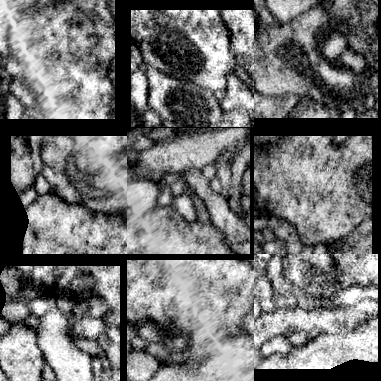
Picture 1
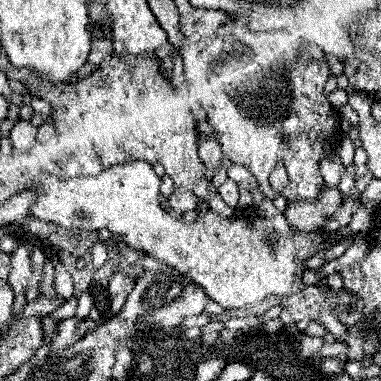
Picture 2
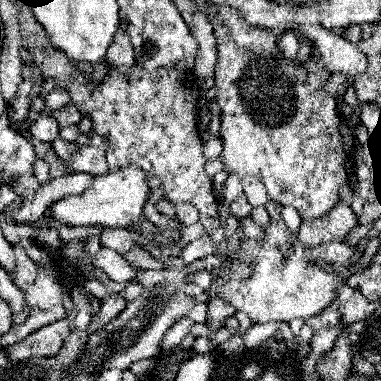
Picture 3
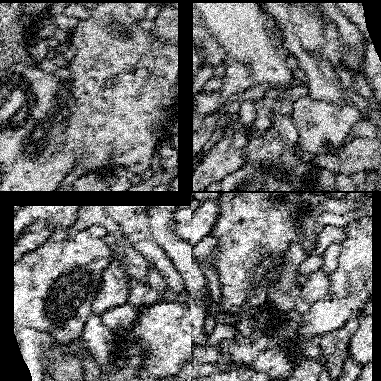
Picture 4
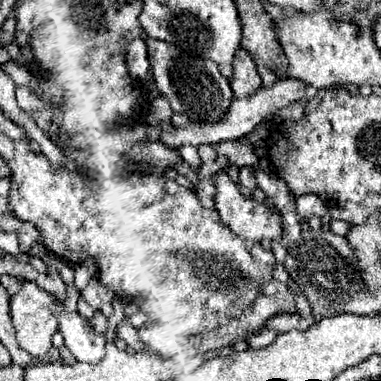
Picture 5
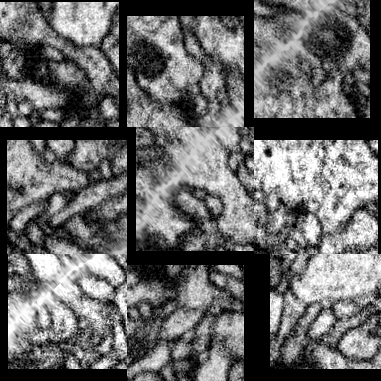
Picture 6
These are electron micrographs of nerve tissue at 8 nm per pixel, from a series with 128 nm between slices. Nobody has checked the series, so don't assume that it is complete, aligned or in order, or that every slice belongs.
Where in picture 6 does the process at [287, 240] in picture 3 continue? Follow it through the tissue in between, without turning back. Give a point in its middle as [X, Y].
[370, 262]

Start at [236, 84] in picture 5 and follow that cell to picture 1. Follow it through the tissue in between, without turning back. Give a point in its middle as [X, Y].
[238, 95]

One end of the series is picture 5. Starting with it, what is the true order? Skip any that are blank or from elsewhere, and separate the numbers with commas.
5, 1, 4, 6, 3, 2

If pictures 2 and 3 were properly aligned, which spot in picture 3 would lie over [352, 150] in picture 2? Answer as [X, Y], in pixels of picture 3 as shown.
[360, 159]

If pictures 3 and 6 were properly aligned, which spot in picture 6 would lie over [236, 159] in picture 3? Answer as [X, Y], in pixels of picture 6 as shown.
[254, 163]

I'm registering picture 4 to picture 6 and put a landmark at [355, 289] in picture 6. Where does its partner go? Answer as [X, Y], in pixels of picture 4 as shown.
[270, 37]

